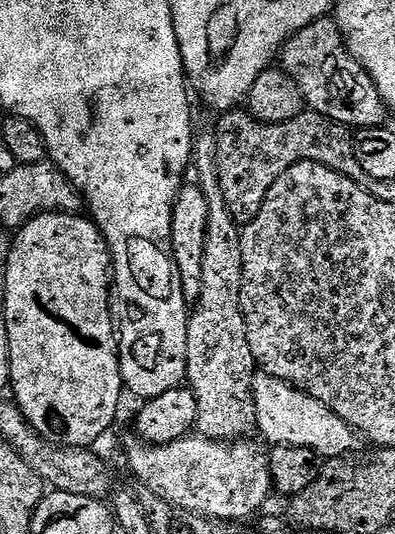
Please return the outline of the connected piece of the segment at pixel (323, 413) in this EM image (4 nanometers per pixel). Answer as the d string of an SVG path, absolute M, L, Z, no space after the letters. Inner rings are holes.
M264 373L256 374L251 382L251 408L256 430L260 431L272 446L306 448L323 459L346 456L356 448L356 434L351 426L331 412L327 405L283 380Z

